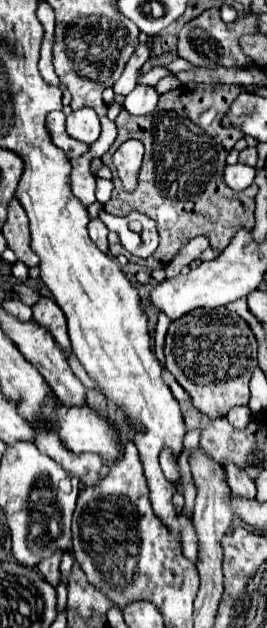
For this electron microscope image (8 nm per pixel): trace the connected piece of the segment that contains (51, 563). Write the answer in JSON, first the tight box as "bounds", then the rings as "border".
{"bounds":[37,551,61,587],"border":[[[61,551],[49,559],[43,559],[37,567],[37,571],[41,573],[41,577],[51,585],[51,587],[57,587],[61,583],[61,575],[59,575],[59,561],[61,561]]]}

